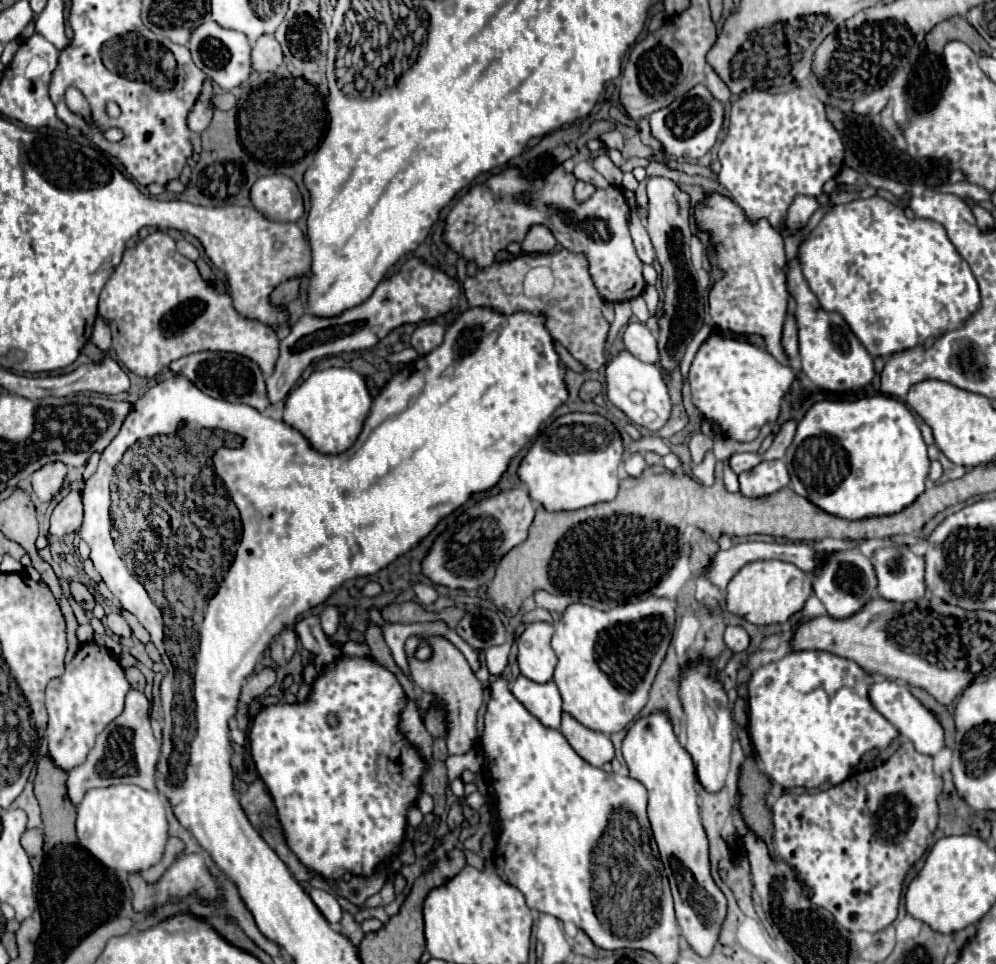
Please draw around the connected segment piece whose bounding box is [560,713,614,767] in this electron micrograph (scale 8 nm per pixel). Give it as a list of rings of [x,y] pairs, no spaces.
[[[568,713],[562,715],[562,727],[560,733],[566,737],[566,741],[572,745],[572,749],[590,765],[602,767],[604,763],[610,763],[614,759],[614,745],[608,735],[586,729],[576,719],[572,719]]]

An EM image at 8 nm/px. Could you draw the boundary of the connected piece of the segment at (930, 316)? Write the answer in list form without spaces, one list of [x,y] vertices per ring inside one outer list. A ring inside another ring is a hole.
[[[882,197],[856,199],[846,205],[834,205],[800,245],[802,273],[826,311],[836,311],[850,325],[872,357],[890,357],[914,349],[928,337],[940,337],[960,329],[968,317],[980,309],[980,289],[966,259],[960,257],[944,227],[930,219],[908,219],[904,209]]]

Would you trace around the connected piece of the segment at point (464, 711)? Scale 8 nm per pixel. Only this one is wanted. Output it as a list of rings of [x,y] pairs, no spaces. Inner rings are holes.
[[[412,635],[412,637],[408,637],[406,655],[408,655],[410,673],[412,673],[416,687],[420,687],[422,691],[434,693],[448,709],[448,719],[450,719],[450,733],[446,739],[448,753],[450,755],[464,755],[466,751],[470,751],[472,741],[476,739],[476,711],[480,709],[480,703],[482,703],[482,691],[484,691],[482,683],[472,673],[464,655],[442,635],[432,635],[432,637]],[[420,643],[426,643],[432,649],[430,659],[426,659],[426,661],[416,657]]]

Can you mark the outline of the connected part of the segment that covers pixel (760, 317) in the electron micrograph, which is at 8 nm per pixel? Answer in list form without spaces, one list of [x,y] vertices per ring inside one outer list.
[[[718,193],[710,195],[708,201],[696,209],[696,219],[698,225],[712,235],[712,241],[716,243],[718,265],[724,271],[724,277],[716,281],[710,291],[712,323],[732,333],[760,335],[766,343],[766,351],[782,365],[790,367],[790,359],[782,349],[782,327],[788,311],[788,287],[784,243],[780,233],[774,231],[764,219],[750,223],[734,201]]]

